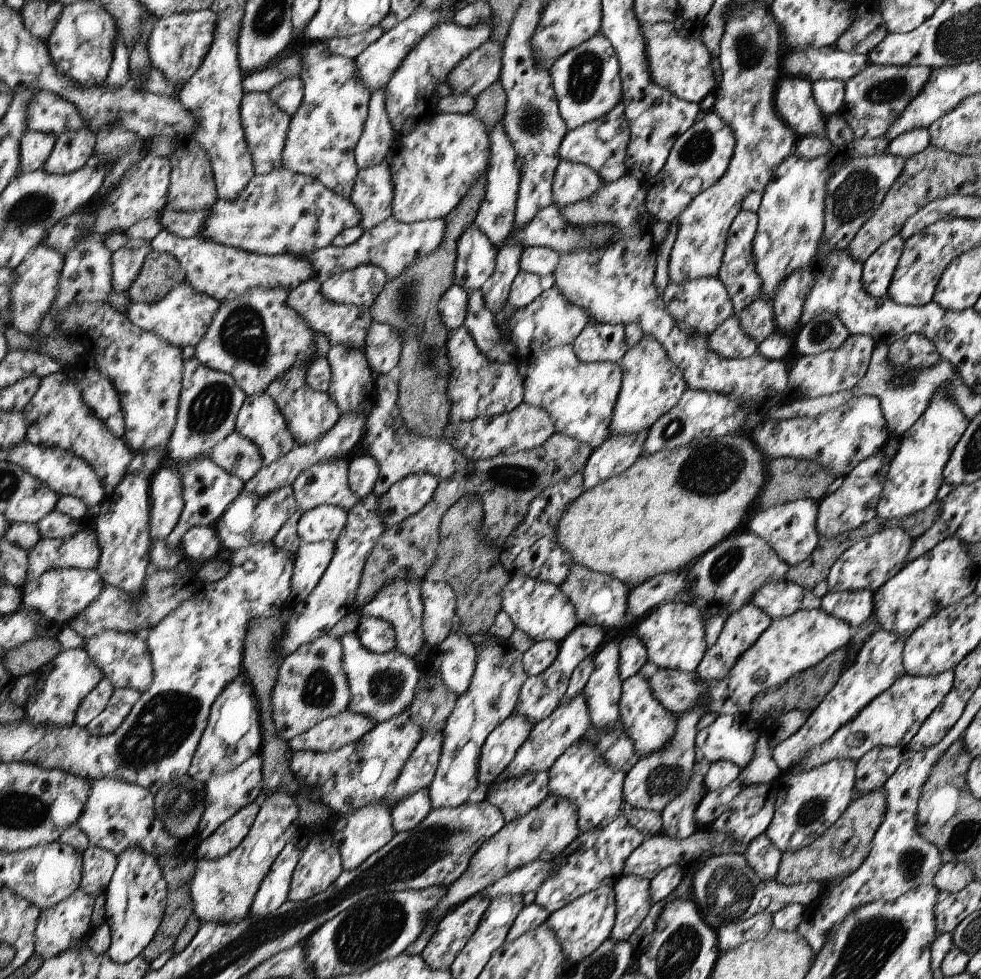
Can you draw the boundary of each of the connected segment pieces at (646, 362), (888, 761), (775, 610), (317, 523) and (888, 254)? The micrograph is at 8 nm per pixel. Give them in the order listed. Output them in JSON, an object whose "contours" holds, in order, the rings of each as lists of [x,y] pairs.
{"contours":[[[[643,334],[639,344],[631,346],[617,364],[623,371],[623,380],[611,420],[610,434],[608,434],[610,437],[650,430],[660,417],[682,400],[683,394],[688,389],[683,371],[672,362],[666,348],[652,335]]],[[[877,746],[869,750],[855,766],[855,792],[868,794],[882,789],[900,764],[903,749],[900,747]]],[[[784,579],[770,581],[753,597],[752,602],[775,619],[792,616],[801,610],[821,608],[821,599],[805,589]]],[[[320,505],[307,510],[298,521],[302,543],[336,542],[347,526],[347,511],[336,505]]],[[[898,234],[863,262],[862,286],[873,297],[885,297],[898,264],[904,239]]]]}

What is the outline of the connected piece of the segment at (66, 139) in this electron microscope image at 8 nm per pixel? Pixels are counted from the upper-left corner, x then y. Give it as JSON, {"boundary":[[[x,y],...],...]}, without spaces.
{"boundary":[[[86,127],[59,134],[43,169],[53,175],[74,173],[94,156],[95,140],[96,134]]]}

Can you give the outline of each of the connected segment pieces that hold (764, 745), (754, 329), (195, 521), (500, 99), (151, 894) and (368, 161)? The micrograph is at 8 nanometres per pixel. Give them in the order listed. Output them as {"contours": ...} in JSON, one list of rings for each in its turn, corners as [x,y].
{"contours":[[[[760,726],[758,731],[759,736],[756,748],[754,748],[754,756],[748,762],[748,766],[741,769],[737,778],[744,787],[758,783],[777,785],[783,778],[782,770],[778,768],[776,761],[773,759],[773,750],[770,750],[767,736],[764,735]]],[[[760,298],[752,302],[738,314],[738,318],[744,332],[755,340],[757,346],[777,331],[772,299]]],[[[209,455],[180,459],[174,461],[178,469],[183,472],[183,509],[171,533],[165,538],[165,543],[171,551],[179,550],[182,546],[183,536],[197,526],[214,526],[227,509],[234,504],[236,497],[244,491],[246,483],[236,475],[228,474],[223,467],[218,466]]],[[[496,79],[490,86],[486,87],[478,96],[475,97],[476,104],[474,114],[482,119],[486,124],[487,132],[503,120],[507,94],[502,86],[501,80]]],[[[128,847],[118,855],[114,876],[108,885],[104,922],[111,928],[111,943],[106,954],[117,963],[127,963],[152,942],[167,905],[167,882],[158,858],[140,847]]],[[[385,87],[371,92],[370,112],[363,134],[355,148],[355,161],[360,169],[379,165],[393,147],[396,132],[385,109]]]]}

